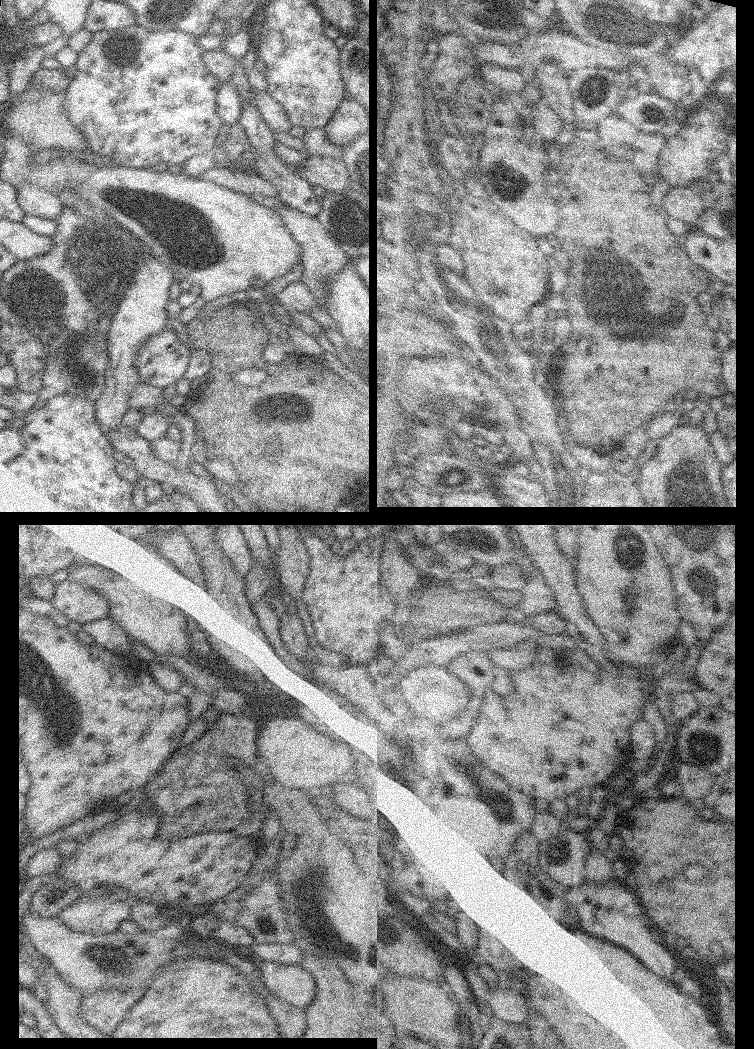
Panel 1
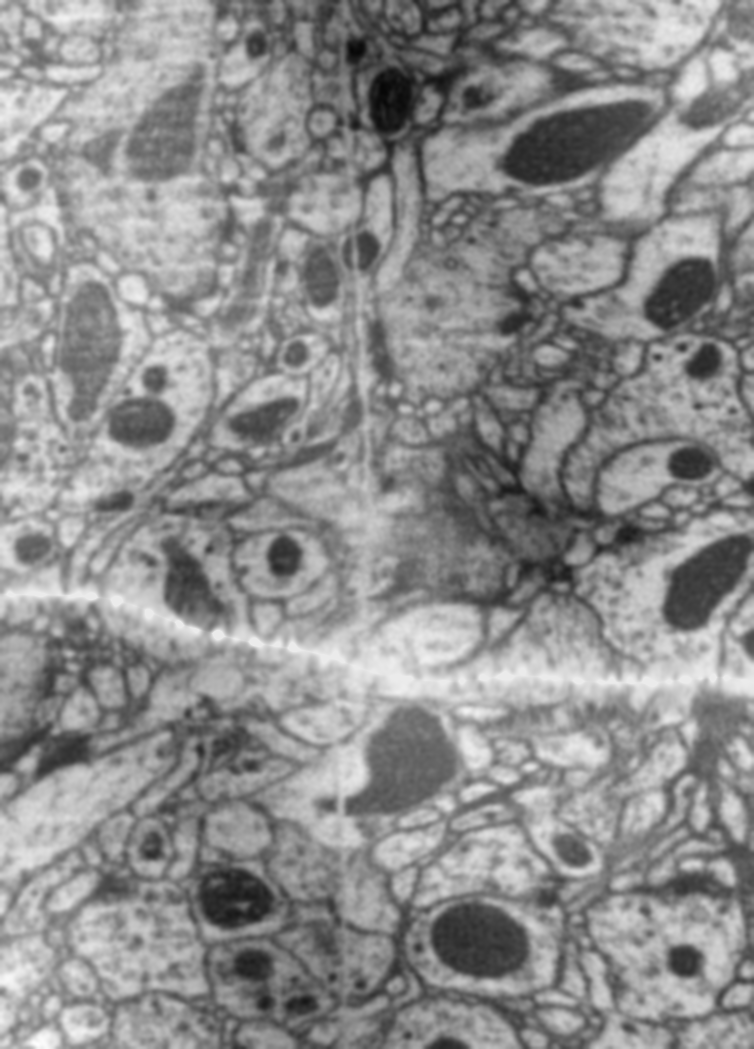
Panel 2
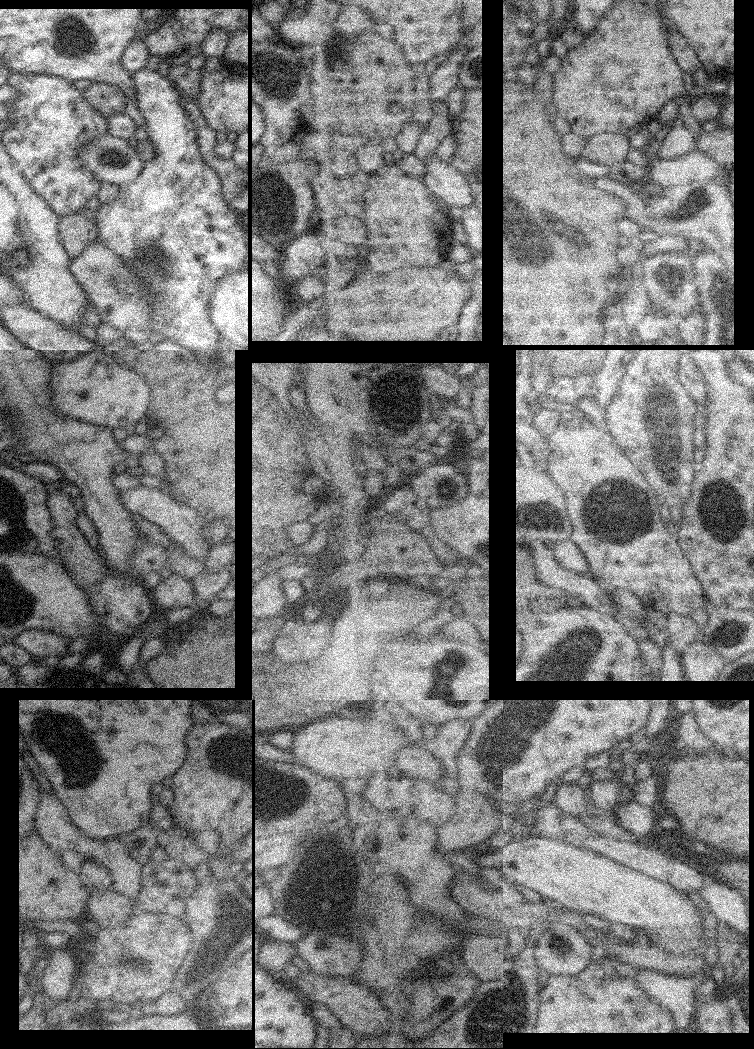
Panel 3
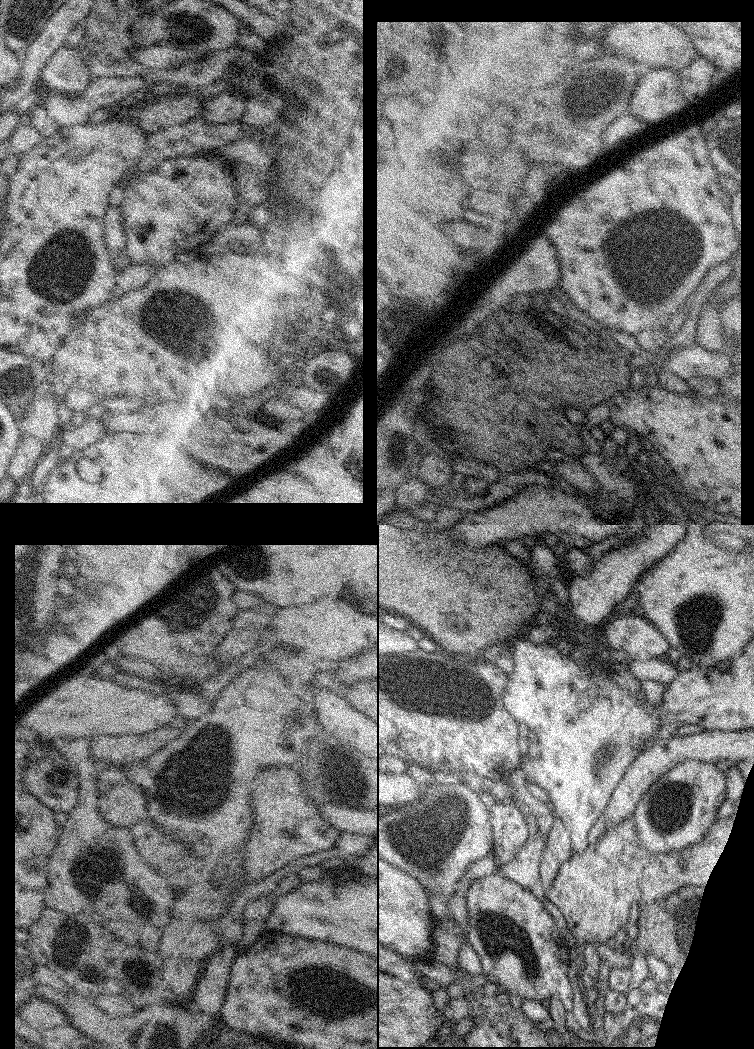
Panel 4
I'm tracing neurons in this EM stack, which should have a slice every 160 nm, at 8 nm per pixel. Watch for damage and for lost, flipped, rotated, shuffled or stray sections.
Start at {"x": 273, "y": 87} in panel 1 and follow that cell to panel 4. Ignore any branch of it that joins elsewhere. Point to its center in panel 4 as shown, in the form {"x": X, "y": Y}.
{"x": 659, "y": 102}

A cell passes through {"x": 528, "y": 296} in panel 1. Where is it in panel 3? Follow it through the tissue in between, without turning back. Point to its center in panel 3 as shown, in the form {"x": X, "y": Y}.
{"x": 407, "y": 229}

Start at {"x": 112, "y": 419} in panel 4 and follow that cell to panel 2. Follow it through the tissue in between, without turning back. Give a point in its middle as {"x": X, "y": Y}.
{"x": 211, "y": 488}

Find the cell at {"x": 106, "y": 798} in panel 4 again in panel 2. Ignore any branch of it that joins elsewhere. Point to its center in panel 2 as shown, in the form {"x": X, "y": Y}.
{"x": 237, "y": 830}

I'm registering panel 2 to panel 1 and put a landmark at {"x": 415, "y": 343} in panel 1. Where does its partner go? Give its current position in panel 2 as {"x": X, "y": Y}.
{"x": 337, "y": 217}

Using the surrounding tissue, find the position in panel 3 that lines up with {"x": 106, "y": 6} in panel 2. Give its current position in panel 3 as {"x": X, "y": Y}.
{"x": 573, "y": 106}

